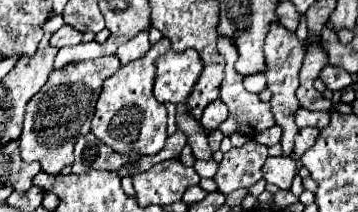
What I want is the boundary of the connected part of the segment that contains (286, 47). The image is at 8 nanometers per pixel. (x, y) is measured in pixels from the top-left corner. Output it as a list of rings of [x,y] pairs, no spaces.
[[[273,24],[267,34],[263,50],[265,50],[265,58],[267,58],[267,72],[265,72],[267,88],[273,92],[271,110],[273,110],[277,126],[281,126],[281,130],[283,130],[283,136],[281,136],[283,156],[291,156],[293,140],[295,140],[295,134],[299,132],[299,128],[295,126],[295,120],[293,120],[293,112],[299,110],[299,100],[295,96],[295,90],[299,86],[299,70],[301,70],[303,56],[305,56],[305,44],[301,44],[297,40],[297,36],[293,32],[289,32],[287,28],[283,28],[281,24]]]

